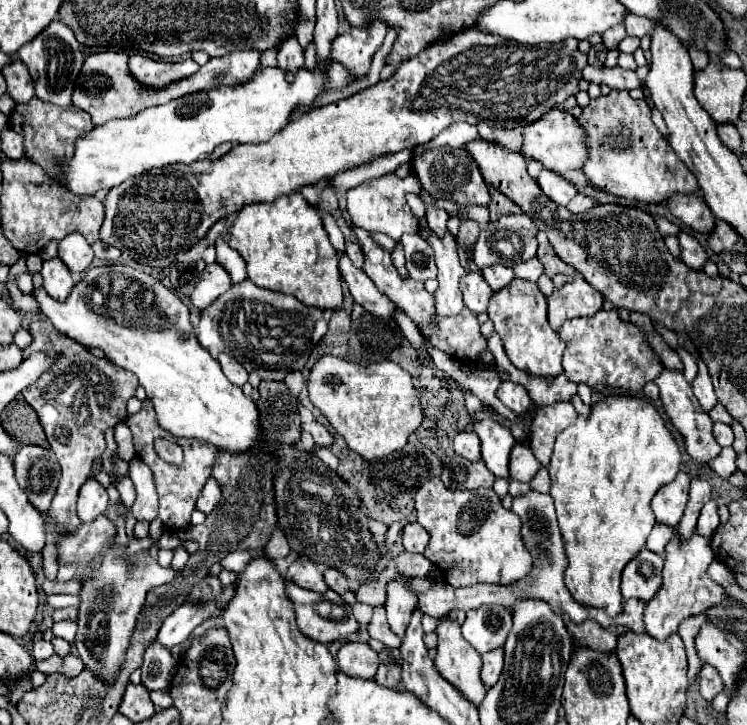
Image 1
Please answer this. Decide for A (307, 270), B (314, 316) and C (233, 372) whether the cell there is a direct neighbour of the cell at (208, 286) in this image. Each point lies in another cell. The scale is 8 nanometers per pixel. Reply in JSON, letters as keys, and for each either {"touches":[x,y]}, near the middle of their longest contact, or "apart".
{"A":"apart","B":{"touches":[217,297]},"C":"apart"}

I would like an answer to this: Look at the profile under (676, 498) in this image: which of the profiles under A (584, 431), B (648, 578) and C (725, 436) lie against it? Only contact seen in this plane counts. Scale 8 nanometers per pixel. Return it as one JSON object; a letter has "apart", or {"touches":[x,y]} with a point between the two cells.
{"A":{"touches":[655,494]},"B":"apart","C":"apart"}

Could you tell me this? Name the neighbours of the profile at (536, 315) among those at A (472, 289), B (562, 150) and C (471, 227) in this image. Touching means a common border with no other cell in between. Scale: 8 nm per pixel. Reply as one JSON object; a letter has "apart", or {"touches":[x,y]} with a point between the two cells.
{"A":{"touches":[489,301]},"B":"apart","C":"apart"}

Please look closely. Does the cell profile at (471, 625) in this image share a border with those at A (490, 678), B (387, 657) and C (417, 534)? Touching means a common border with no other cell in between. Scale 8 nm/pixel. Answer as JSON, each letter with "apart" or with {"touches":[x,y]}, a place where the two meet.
{"A":{"touches":[491,649]},"B":"apart","C":"apart"}

